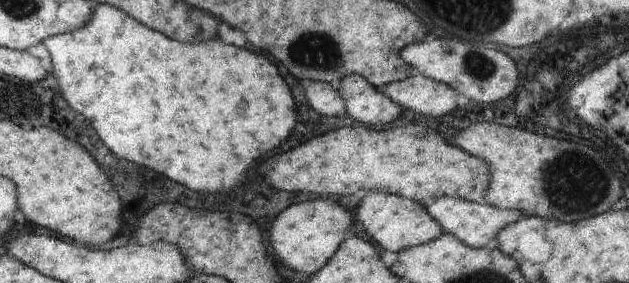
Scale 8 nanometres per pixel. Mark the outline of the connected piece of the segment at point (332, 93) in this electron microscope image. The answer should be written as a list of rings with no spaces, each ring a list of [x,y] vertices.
[[[310,81],[310,85],[306,87],[306,97],[308,97],[308,103],[312,105],[312,109],[318,111],[320,115],[332,117],[332,115],[344,115],[346,113],[344,99],[337,91],[335,84]]]

